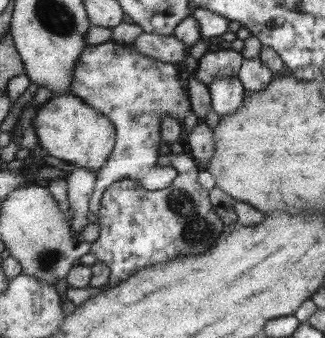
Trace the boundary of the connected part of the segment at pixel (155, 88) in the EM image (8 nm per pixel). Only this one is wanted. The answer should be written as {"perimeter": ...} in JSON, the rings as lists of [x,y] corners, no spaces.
{"perimeter":[[[112,40],[97,45],[86,45],[74,65],[71,95],[89,103],[113,121],[117,142],[106,164],[98,169],[96,188],[90,197],[90,212],[98,214],[106,189],[118,180],[132,178],[148,190],[167,189],[177,176],[173,166],[159,166],[160,117],[164,113],[183,123],[192,108],[185,74],[172,62],[162,62],[140,54],[132,44]]]}

